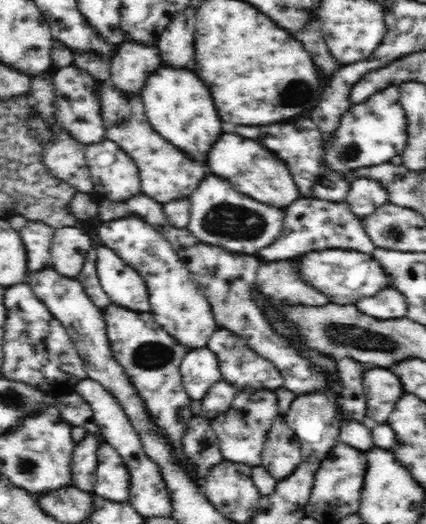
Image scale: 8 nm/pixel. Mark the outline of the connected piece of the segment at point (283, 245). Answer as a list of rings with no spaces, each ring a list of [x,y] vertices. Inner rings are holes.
[[[299,198],[288,208],[284,209],[284,223],[282,233],[268,247],[260,249],[256,254],[265,261],[286,260],[304,255],[308,251],[325,251],[326,249],[354,249],[354,251],[364,251],[374,253],[377,249],[370,241],[368,234],[362,228],[362,222],[355,213],[350,211],[346,202],[324,201],[314,198]],[[324,207],[332,207],[332,215],[328,217]]]

